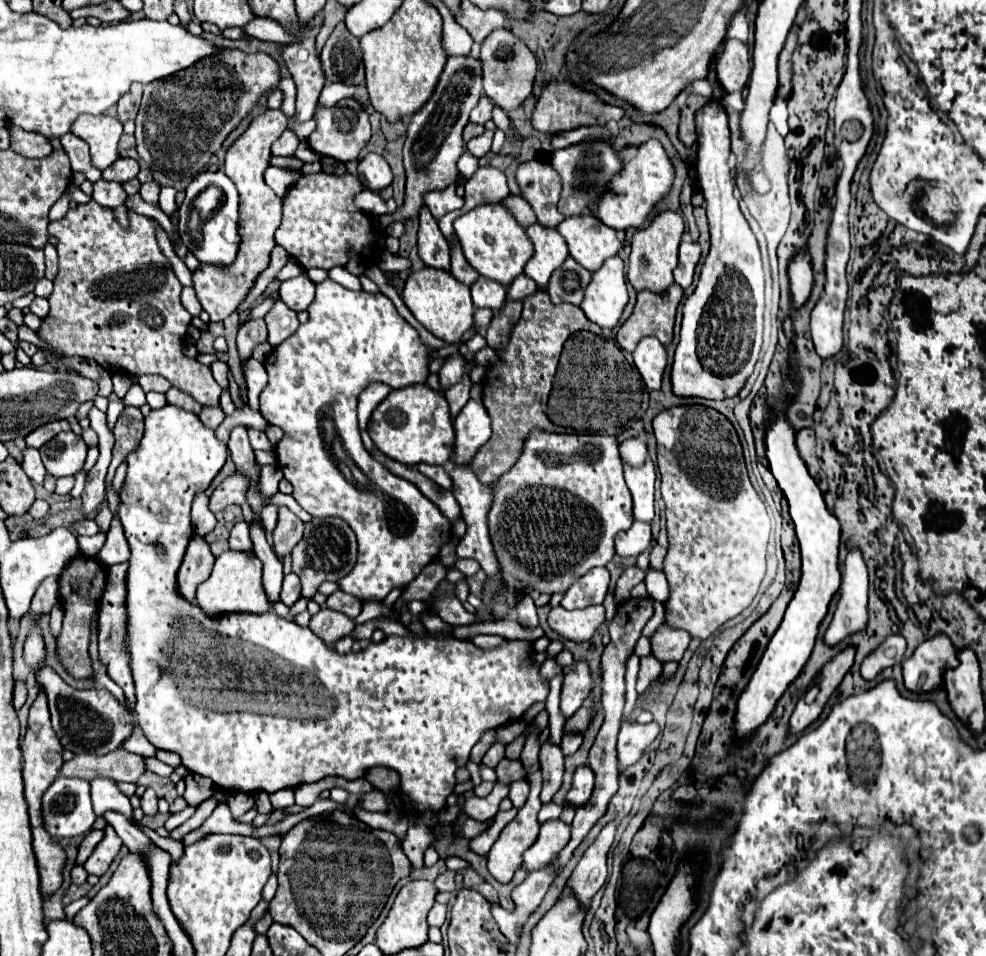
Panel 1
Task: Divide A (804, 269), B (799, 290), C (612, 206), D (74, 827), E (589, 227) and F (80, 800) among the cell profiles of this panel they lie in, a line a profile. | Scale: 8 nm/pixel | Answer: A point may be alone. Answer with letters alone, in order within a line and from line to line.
A B
C
D F
E

